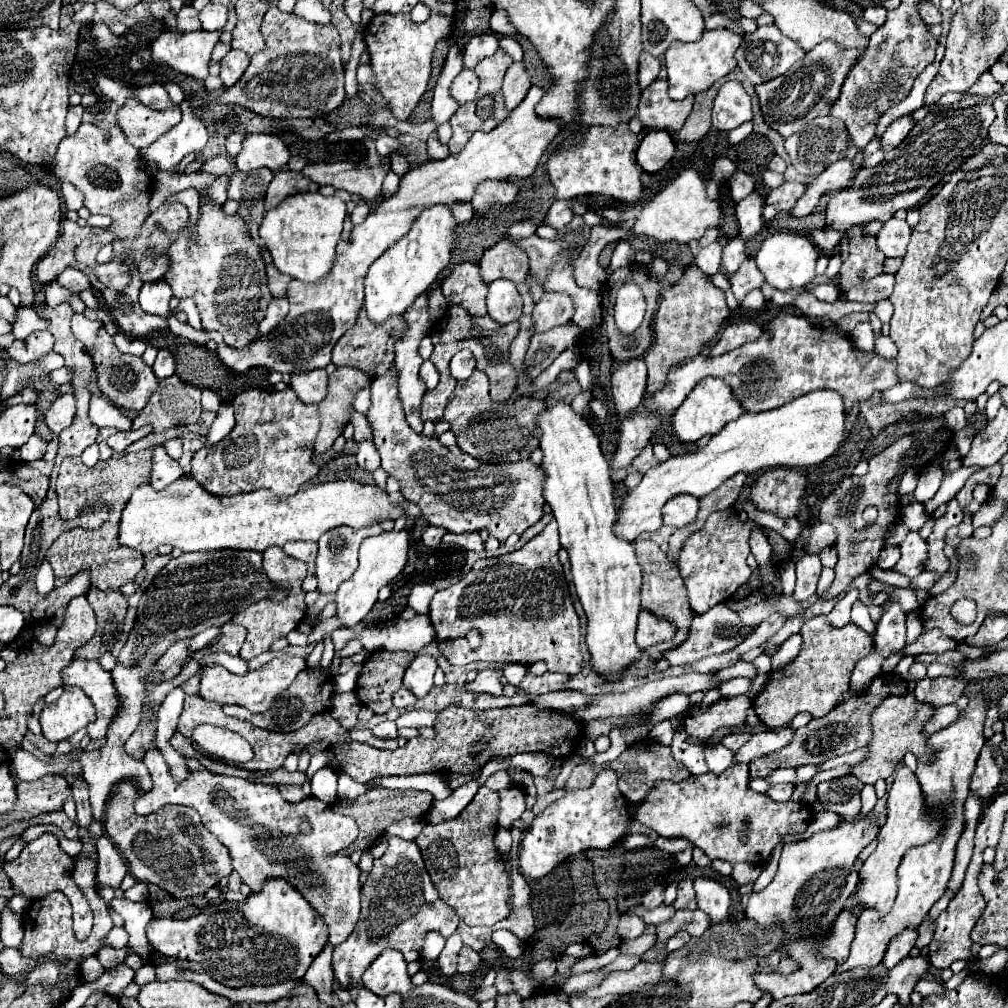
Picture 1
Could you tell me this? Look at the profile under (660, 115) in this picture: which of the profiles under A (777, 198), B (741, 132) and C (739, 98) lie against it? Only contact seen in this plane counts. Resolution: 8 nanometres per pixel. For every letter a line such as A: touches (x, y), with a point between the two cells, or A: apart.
A: apart
B: apart
C: apart

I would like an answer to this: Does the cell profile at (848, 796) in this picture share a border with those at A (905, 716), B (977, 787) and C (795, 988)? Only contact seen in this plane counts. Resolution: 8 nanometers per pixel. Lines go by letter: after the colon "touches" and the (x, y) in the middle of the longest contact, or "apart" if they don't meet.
A: touches (858, 779)
B: apart
C: touches (850, 819)

